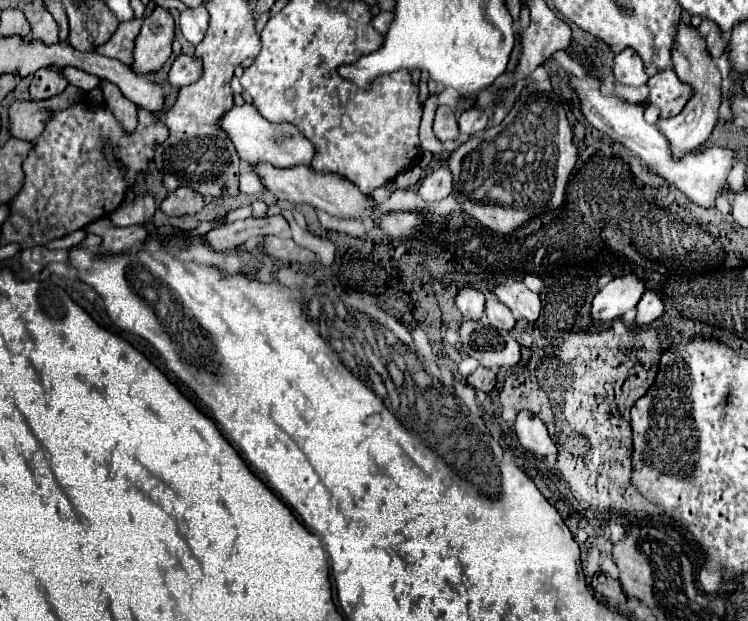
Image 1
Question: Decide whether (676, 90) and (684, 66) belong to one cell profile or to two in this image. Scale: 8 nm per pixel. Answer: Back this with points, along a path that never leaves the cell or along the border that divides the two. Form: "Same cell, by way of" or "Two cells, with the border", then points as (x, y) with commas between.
Two cells, with the border (661, 118), (669, 118), (674, 116), (674, 114), (679, 114), (683, 107), (694, 97), (694, 89), (687, 82), (679, 79), (673, 68)

